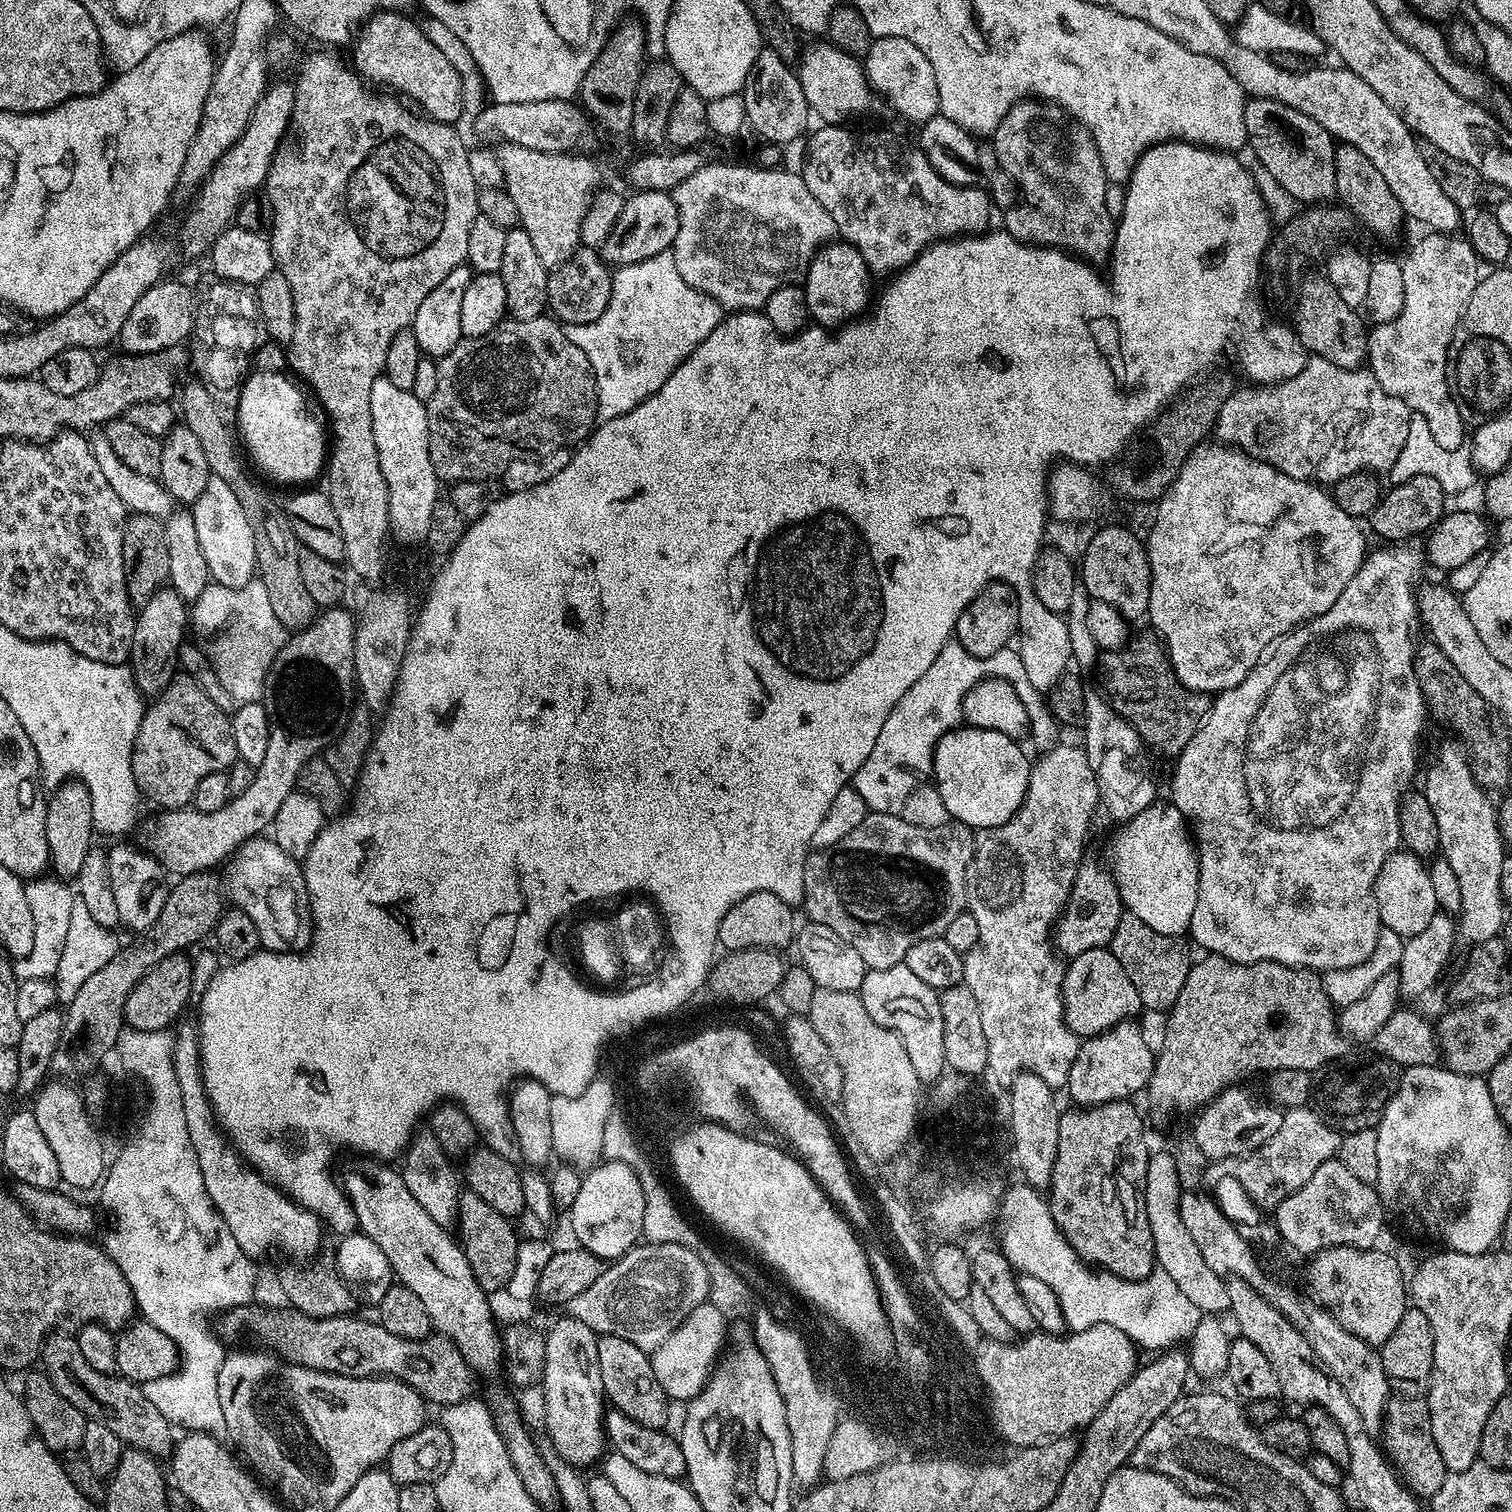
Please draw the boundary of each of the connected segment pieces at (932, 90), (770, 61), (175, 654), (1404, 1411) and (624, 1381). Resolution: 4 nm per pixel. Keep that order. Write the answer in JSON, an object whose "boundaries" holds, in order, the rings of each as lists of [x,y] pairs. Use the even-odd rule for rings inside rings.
{"boundaries":[[[[881,36],[873,39],[862,63],[873,89],[883,99],[885,96],[892,103],[894,111],[901,112],[908,120],[913,120],[913,125],[919,126],[939,113],[940,103],[934,70],[926,54],[922,54],[922,50],[914,46],[914,42],[897,36]]],[[[766,46],[761,47],[754,66],[748,69],[743,80],[742,97],[746,124],[749,129],[752,127],[761,136],[761,141],[785,146],[784,144],[798,139],[800,135],[803,137],[809,131],[810,109],[806,102],[806,94],[802,94],[800,77],[794,71],[793,65],[778,58],[778,54],[774,54],[774,50],[770,50]]],[[[165,586],[154,594],[150,602],[144,604],[136,616],[136,629],[132,639],[132,655],[130,657],[130,667],[132,675],[136,677],[136,685],[140,687],[141,693],[145,697],[155,698],[170,686],[172,680],[177,679],[178,669],[180,668],[180,649],[186,643],[184,631],[190,628],[190,608],[178,593],[171,587]]],[[[1393,1395],[1389,1399],[1384,1411],[1382,1447],[1413,1496],[1431,1498],[1434,1494],[1438,1494],[1442,1482],[1446,1482],[1449,1470],[1446,1462],[1442,1462],[1438,1442],[1434,1442],[1427,1399],[1399,1395]]],[[[600,1334],[597,1335],[596,1342],[598,1370],[602,1370],[602,1386],[611,1407],[626,1414],[626,1418],[634,1418],[634,1422],[642,1426],[667,1429],[670,1401],[668,1395],[662,1390],[662,1386],[658,1386],[658,1378],[654,1378],[651,1355],[634,1346],[634,1342],[626,1342],[626,1338]]]]}

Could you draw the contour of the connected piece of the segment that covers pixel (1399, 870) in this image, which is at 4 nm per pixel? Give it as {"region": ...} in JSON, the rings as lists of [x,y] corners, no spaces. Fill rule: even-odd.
{"region":[[[1398,850],[1394,855],[1388,856],[1375,882],[1375,898],[1381,925],[1402,939],[1423,931],[1436,911],[1439,911],[1425,863],[1407,850]]]}

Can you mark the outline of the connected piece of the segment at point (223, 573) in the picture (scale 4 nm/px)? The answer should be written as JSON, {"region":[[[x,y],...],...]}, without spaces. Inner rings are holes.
{"region":[[[209,475],[206,489],[192,505],[191,514],[211,579],[215,583],[231,588],[241,588],[255,579],[258,569],[254,550],[254,532],[246,512],[234,495],[234,490],[230,489],[222,478]]]}

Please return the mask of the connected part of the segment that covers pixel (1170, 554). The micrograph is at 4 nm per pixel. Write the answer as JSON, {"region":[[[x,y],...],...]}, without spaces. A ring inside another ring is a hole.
{"region":[[[1201,442],[1196,445],[1186,458],[1184,465],[1181,466],[1176,480],[1169,485],[1168,491],[1155,505],[1157,507],[1156,521],[1153,522],[1148,536],[1146,535],[1148,561],[1152,571],[1150,602],[1146,616],[1147,619],[1152,619],[1152,624],[1156,627],[1157,634],[1155,635],[1159,637],[1166,649],[1168,663],[1178,682],[1192,691],[1219,694],[1238,686],[1238,682],[1245,680],[1257,664],[1265,659],[1269,649],[1281,638],[1308,620],[1326,614],[1326,610],[1330,610],[1330,606],[1338,602],[1338,594],[1346,590],[1346,582],[1350,582],[1350,578],[1358,574],[1370,544],[1364,541],[1364,532],[1360,529],[1361,521],[1355,516],[1346,514],[1346,511],[1338,506],[1323,487],[1306,480],[1290,478],[1274,466],[1267,464],[1265,460],[1256,460],[1235,446],[1219,442],[1208,443],[1210,442]]]}

